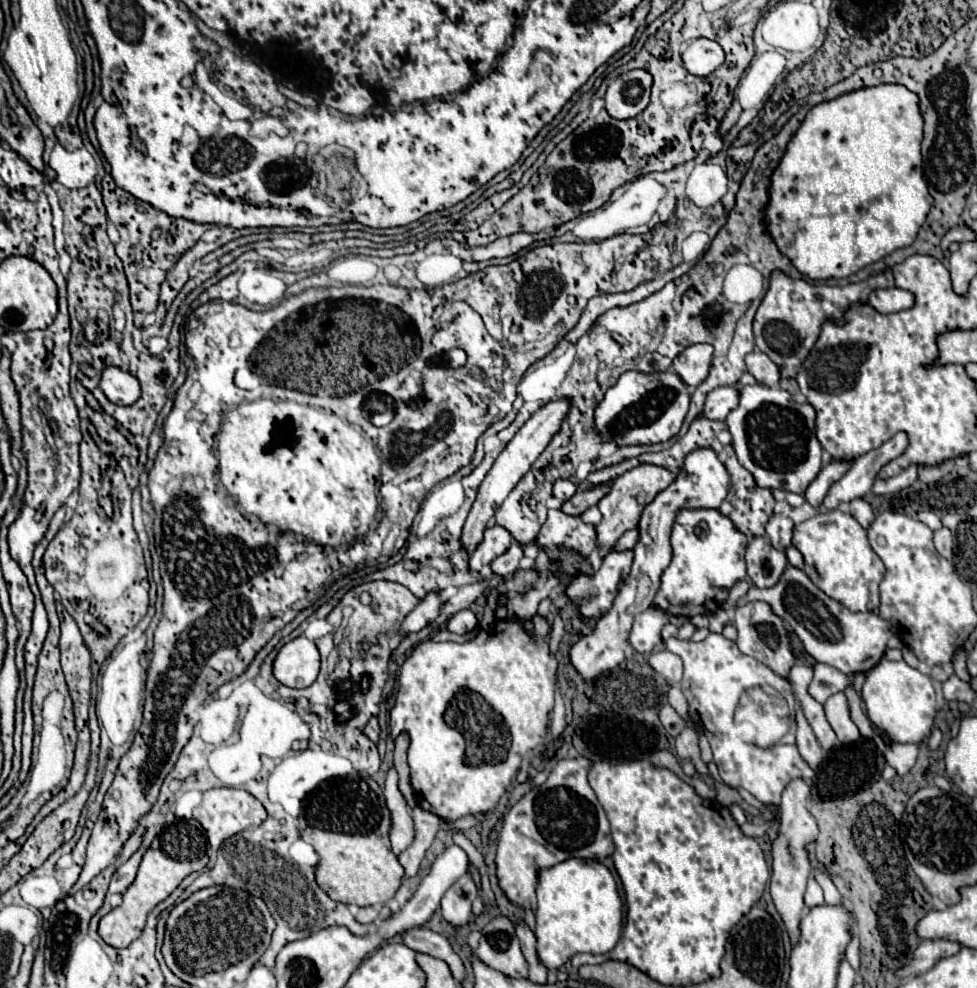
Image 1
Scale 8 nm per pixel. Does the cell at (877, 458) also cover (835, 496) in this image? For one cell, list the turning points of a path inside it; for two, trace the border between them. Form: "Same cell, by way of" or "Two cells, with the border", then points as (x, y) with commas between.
Same cell, by way of (847, 485), (841, 493)

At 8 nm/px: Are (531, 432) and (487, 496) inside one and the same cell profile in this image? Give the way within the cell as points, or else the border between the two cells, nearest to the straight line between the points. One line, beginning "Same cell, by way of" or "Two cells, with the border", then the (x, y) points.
Same cell, by way of (512, 463)

